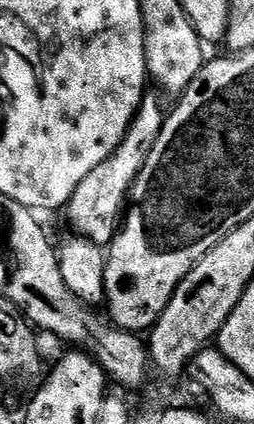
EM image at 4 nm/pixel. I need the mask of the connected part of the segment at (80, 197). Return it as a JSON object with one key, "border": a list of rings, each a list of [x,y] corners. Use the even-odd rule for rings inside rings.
{"border":[[[150,92],[143,97],[140,108],[124,136],[124,140],[116,148],[116,152],[100,168],[92,168],[71,196],[64,214],[70,217],[70,226],[75,235],[95,242],[97,246],[109,247],[110,241],[118,233],[119,225],[124,217],[124,207],[128,202],[130,189],[144,168],[144,160],[148,152],[152,152],[152,144],[156,144],[156,136],[160,136],[160,128],[166,122],[167,111],[158,103],[159,95]]]}

